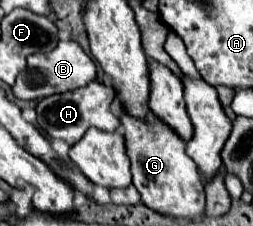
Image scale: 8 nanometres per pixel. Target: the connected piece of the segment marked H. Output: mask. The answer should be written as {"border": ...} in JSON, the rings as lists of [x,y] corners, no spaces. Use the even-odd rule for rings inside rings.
{"border":[[[93,80],[93,82],[89,82],[87,86],[83,86],[79,90],[41,98],[35,106],[37,124],[49,138],[61,138],[69,146],[73,146],[77,140],[81,140],[81,136],[91,126],[95,126],[99,130],[105,130],[105,132],[113,132],[113,130],[119,128],[119,118],[113,112],[113,100],[115,100],[113,88]]]}

